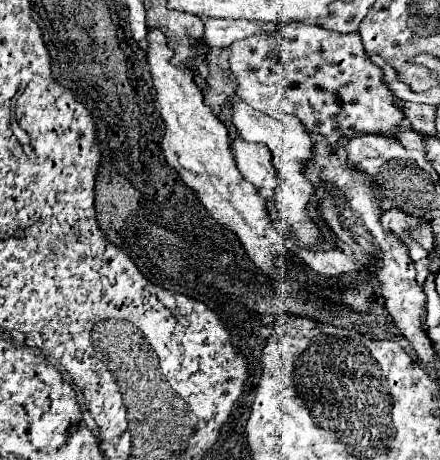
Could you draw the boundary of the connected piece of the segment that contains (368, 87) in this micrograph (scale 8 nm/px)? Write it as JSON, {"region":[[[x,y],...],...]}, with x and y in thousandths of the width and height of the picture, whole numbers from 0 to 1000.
{"region":[[[666,48],[652,57],[634,57],[630,74],[620,78],[566,78],[557,87],[543,87],[525,96],[520,109],[525,157],[543,183],[534,200],[548,217],[561,217],[570,235],[589,243],[620,248],[625,239],[639,239],[648,248],[675,252],[707,291],[748,296],[752,287],[770,287],[784,304],[825,291],[880,296],[880,287],[893,291],[916,270],[916,243],[911,235],[893,230],[898,209],[870,183],[866,148],[834,130],[830,109],[820,100],[820,78],[811,70],[770,74],[743,70],[725,57],[693,57]]]}

